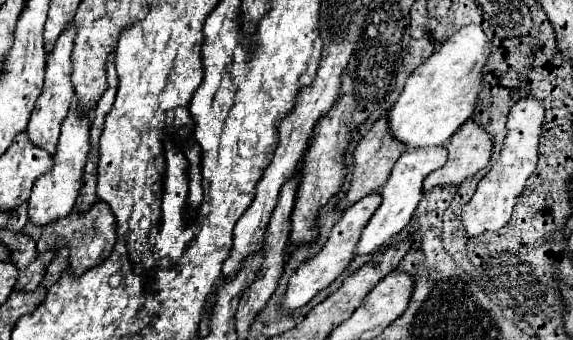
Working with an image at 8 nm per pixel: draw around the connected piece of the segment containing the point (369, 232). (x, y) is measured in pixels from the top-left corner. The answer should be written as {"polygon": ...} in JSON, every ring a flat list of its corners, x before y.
{"polygon":[[437,145,437,147,431,147,431,149,407,149,397,159,387,183,381,189,383,203,375,211,375,215,371,217,371,221,367,223,367,227,361,233,361,239,357,243,357,255,373,253,379,247,387,245,411,221,415,207,419,205,419,201,423,197,423,181,425,181,425,177,431,171,439,169,443,163,447,163,447,149,443,145]]}

